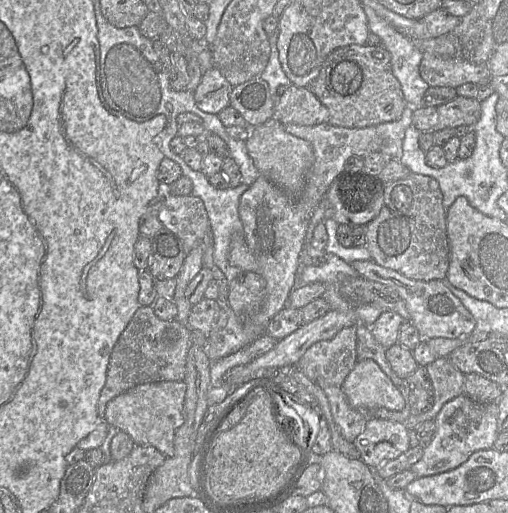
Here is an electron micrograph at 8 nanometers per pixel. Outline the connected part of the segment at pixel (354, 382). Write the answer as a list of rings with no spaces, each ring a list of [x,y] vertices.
[[[372,359],[357,361],[342,390],[349,404],[363,412],[377,408],[400,411],[406,404],[401,392]]]

